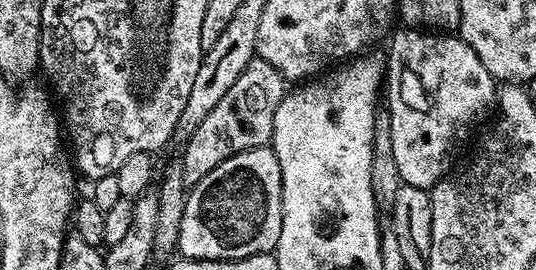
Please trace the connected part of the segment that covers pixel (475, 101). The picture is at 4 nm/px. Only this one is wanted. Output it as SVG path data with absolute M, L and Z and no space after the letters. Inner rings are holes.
M431 30L403 31L393 38L392 49L386 55L386 109L390 114L394 157L403 183L430 190L445 179L448 148L455 146L460 131L497 103L498 84L479 61L478 54L459 35L437 34Z

